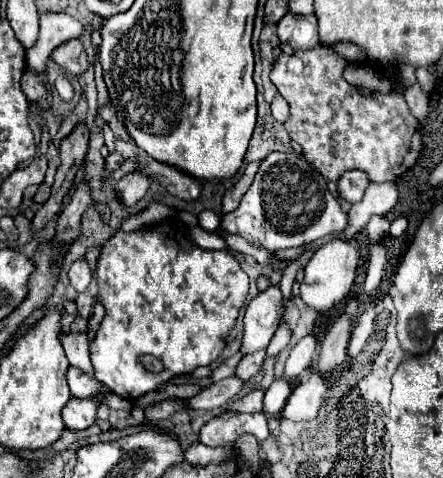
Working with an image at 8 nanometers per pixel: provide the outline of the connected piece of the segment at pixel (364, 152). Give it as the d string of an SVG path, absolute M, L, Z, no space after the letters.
M323 44L307 52L299 50L293 56L281 54L277 58L277 62L273 64L271 82L277 86L279 94L289 102L291 108L291 116L285 122L285 128L291 140L301 144L303 156L331 182L337 182L343 172L355 168L365 170L369 174L369 180L373 182L395 180L407 168L411 168L419 156L421 150L419 122L411 116L403 96L397 96L397 92L365 96L357 88L347 84L347 80L343 78L343 68L345 60L333 56L333 52L329 52L329 48Z

